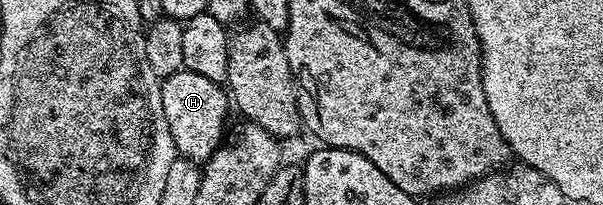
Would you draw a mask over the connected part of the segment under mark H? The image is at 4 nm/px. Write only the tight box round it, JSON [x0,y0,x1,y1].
[161,68,231,163]

